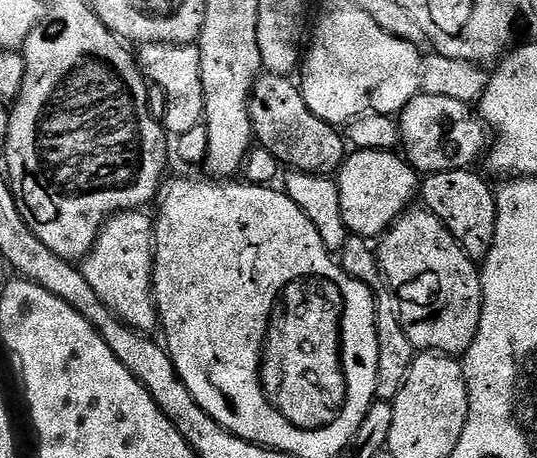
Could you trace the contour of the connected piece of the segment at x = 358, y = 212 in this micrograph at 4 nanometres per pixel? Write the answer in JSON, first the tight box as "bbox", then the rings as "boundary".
{"bbox":[337,152,417,241],"boundary":[[[382,152],[355,153],[352,159],[343,163],[339,171],[337,186],[339,189],[339,200],[341,201],[341,217],[345,221],[348,232],[352,236],[362,237],[367,241],[382,236],[396,220],[402,219],[405,212],[412,206],[411,198],[417,195],[417,175],[402,160],[395,161]]]}

